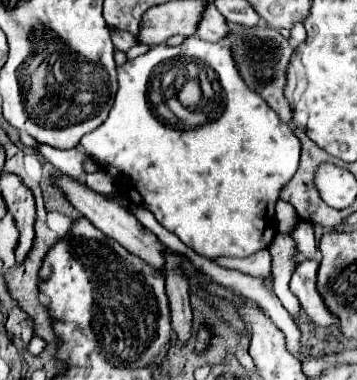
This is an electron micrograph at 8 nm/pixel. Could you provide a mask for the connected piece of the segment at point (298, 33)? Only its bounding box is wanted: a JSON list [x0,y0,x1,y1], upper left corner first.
[289,22,306,49]

